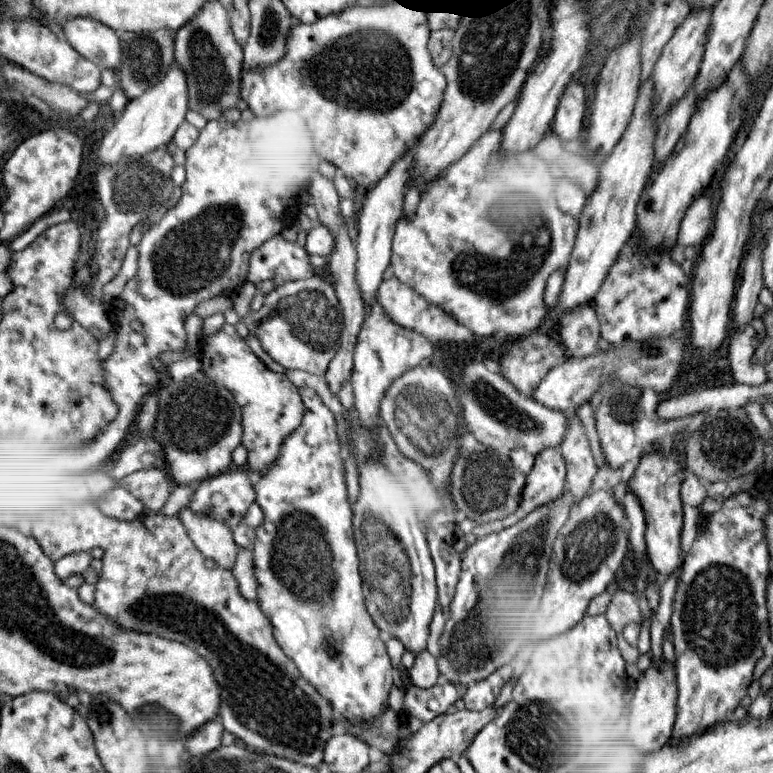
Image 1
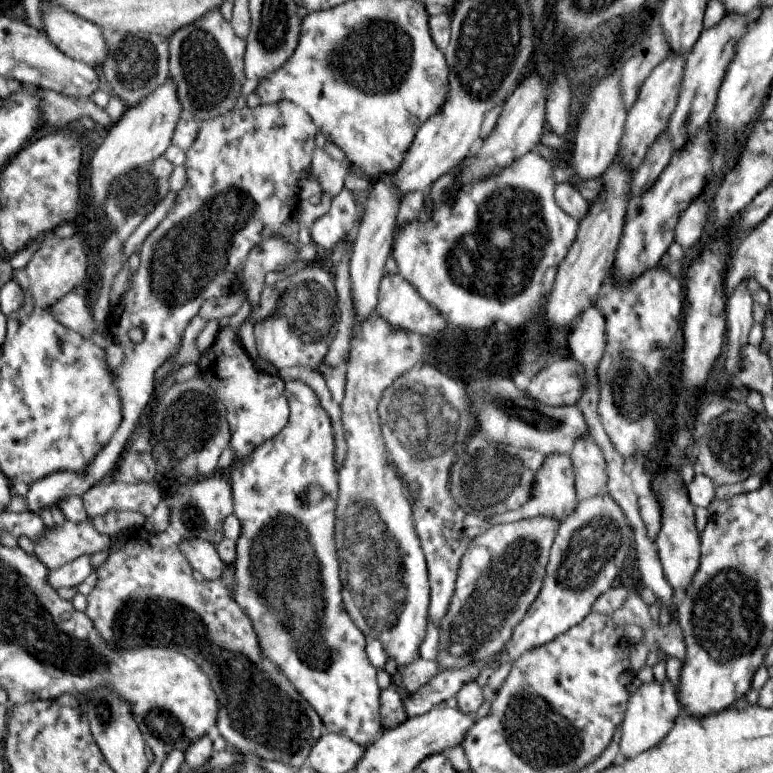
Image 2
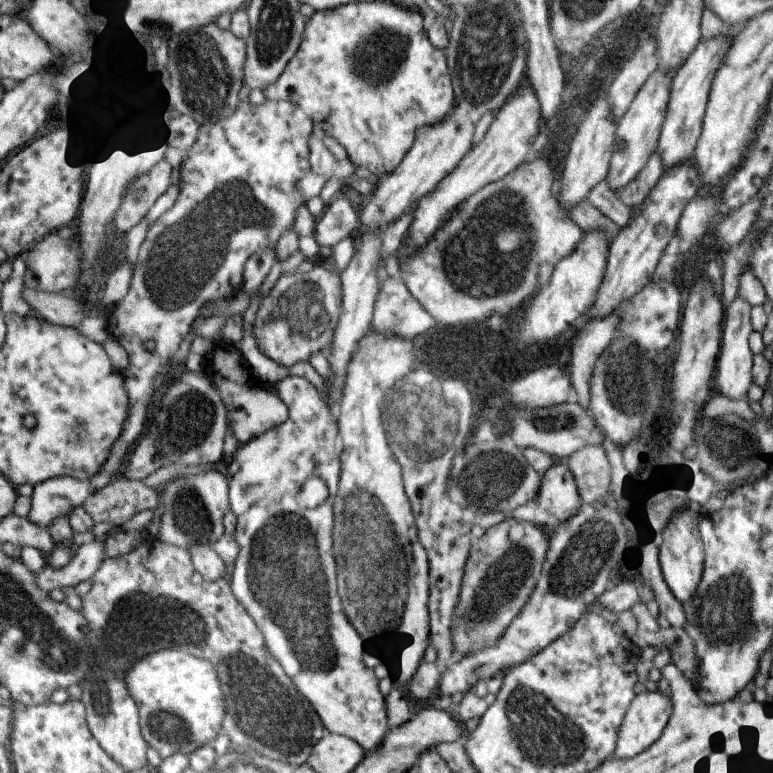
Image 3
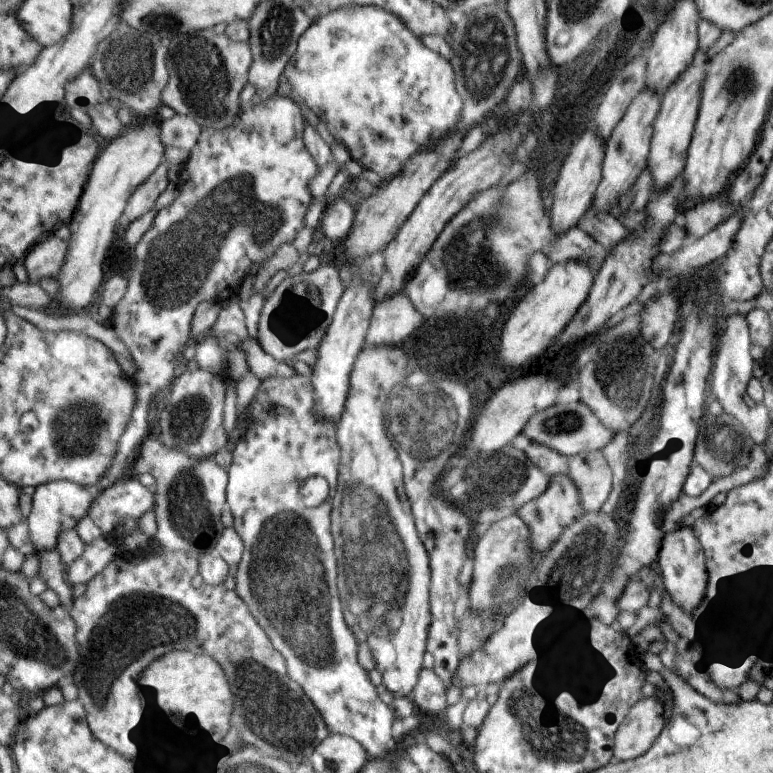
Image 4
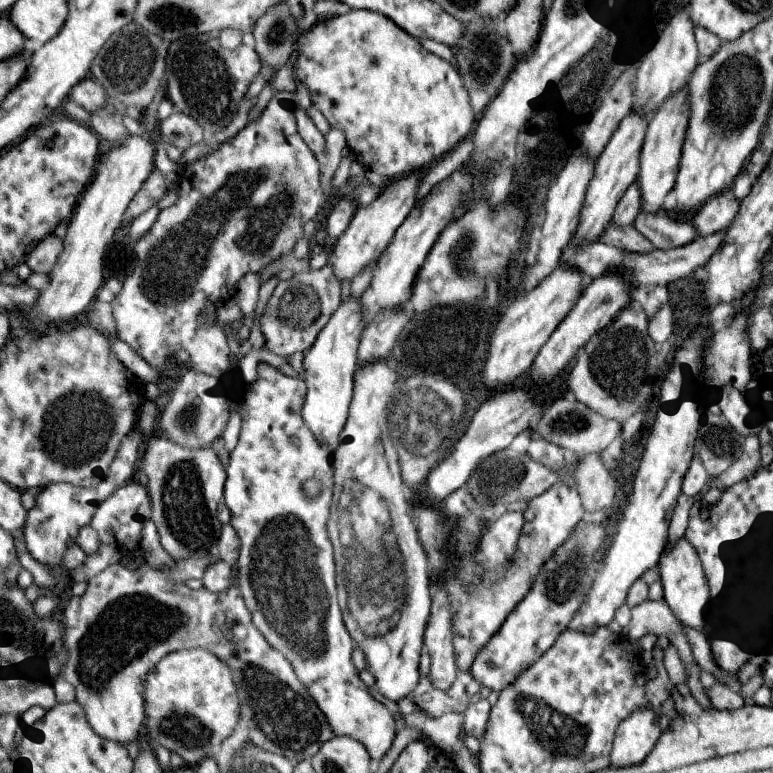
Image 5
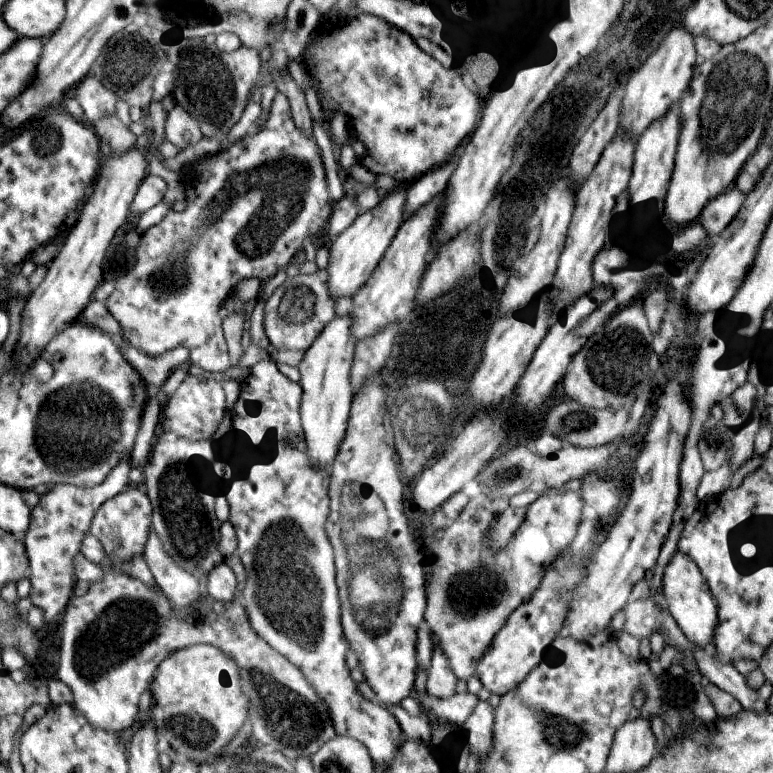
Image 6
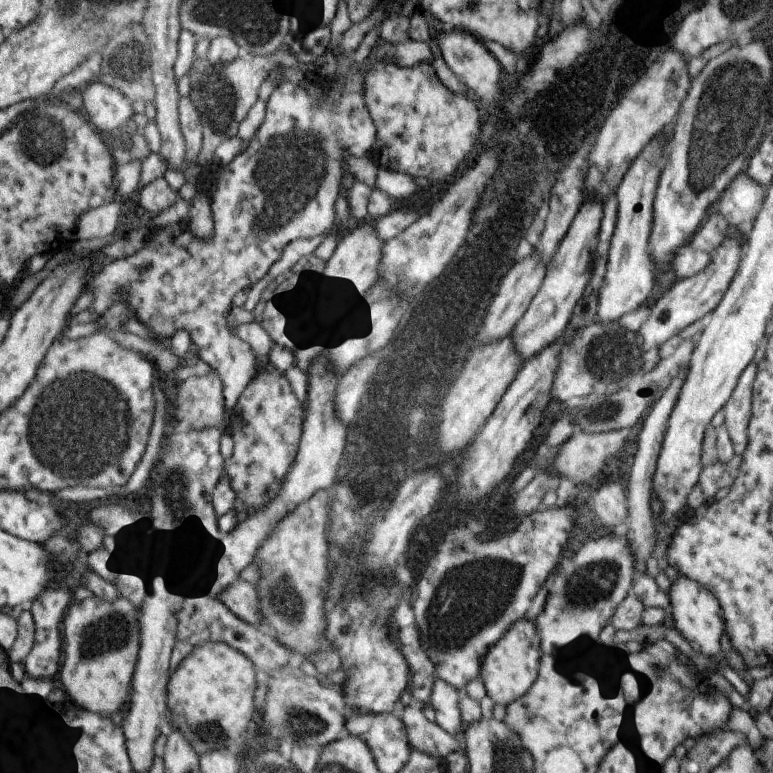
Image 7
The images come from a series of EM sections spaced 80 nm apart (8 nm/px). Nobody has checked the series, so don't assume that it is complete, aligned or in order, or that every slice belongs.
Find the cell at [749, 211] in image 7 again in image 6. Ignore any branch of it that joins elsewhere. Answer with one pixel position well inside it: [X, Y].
[714, 218]

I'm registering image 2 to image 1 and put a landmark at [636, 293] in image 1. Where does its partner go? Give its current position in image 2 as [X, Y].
[634, 288]

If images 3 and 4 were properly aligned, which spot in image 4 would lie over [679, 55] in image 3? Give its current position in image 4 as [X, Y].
[679, 55]

